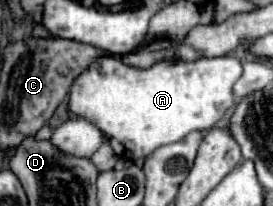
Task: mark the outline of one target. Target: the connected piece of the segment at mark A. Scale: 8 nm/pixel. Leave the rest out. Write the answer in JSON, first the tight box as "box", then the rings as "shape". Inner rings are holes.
{"box":[68,54,242,162],"shape":[[[104,54],[74,80],[68,110],[94,122],[118,158],[136,162],[152,154],[158,146],[182,140],[192,130],[204,132],[214,128],[236,104],[232,88],[240,74],[242,64],[232,56],[198,58],[194,62],[174,58],[142,70]]]}

